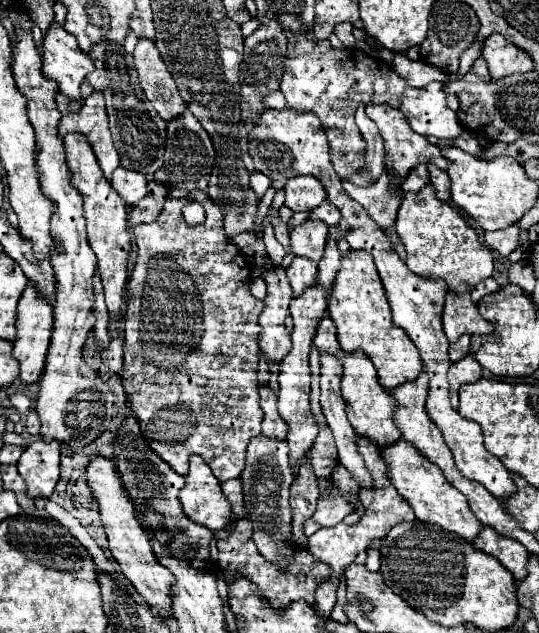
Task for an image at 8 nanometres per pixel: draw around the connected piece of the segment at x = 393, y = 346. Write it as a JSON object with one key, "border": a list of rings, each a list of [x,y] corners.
{"border":[[[351,251],[341,259],[333,291],[329,295],[329,317],[335,321],[337,339],[345,353],[363,351],[377,369],[379,383],[391,391],[405,381],[415,381],[423,373],[423,361],[409,335],[391,321],[391,307],[383,291],[375,261],[365,251]]]}

